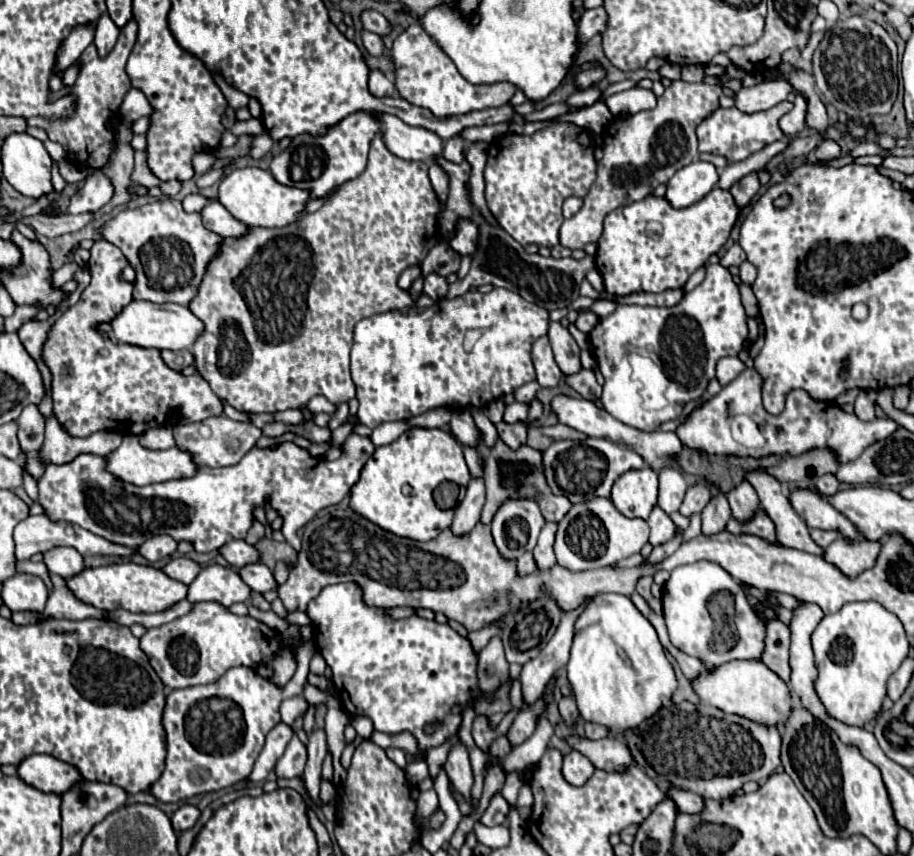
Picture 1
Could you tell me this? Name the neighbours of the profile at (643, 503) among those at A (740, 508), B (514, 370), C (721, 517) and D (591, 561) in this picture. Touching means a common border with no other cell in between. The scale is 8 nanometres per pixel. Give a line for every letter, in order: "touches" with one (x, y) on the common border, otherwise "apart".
A: apart
B: apart
C: apart
D: touches (623, 513)

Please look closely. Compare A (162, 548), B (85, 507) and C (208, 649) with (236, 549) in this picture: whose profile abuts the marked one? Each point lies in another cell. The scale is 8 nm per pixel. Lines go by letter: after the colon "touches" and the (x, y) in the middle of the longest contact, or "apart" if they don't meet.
A: apart
B: touches (230, 540)
C: apart

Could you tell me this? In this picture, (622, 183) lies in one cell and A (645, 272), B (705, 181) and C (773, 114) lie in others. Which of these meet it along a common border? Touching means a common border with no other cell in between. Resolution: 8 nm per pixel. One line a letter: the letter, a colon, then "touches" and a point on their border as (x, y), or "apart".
A: touches (616, 208)
B: touches (681, 168)
C: touches (699, 125)

